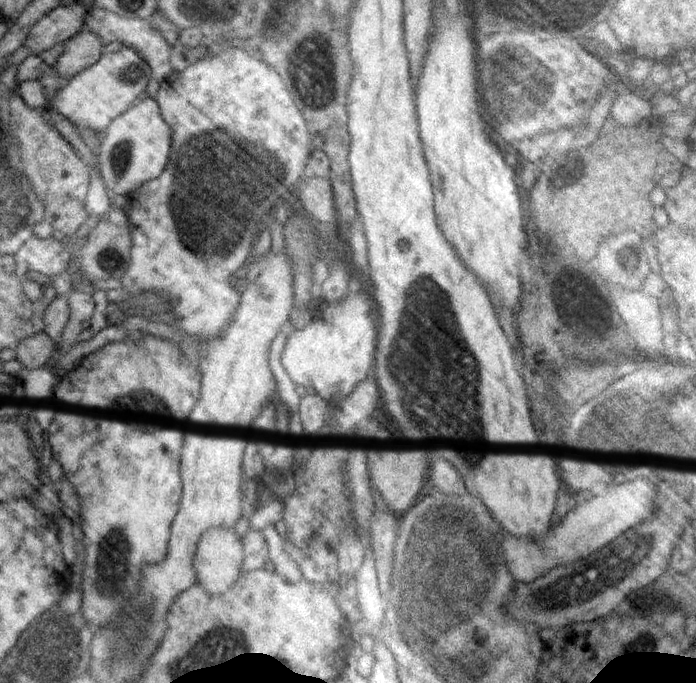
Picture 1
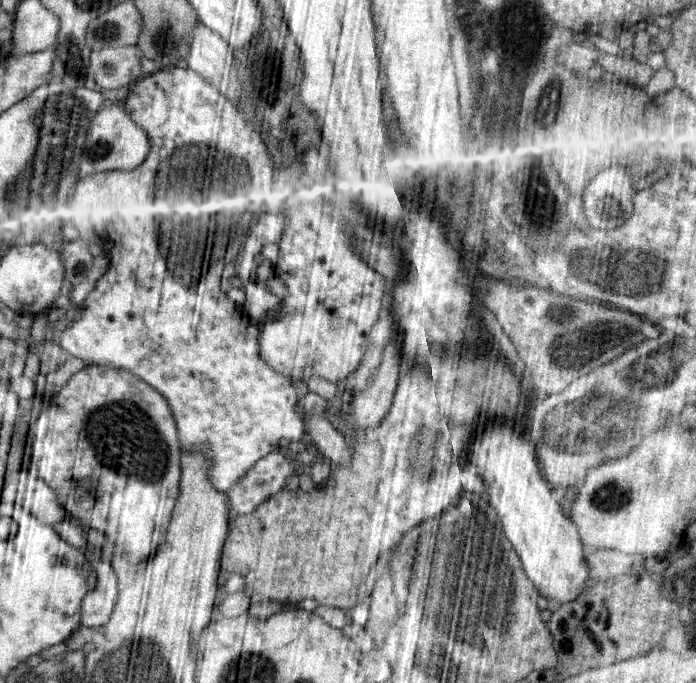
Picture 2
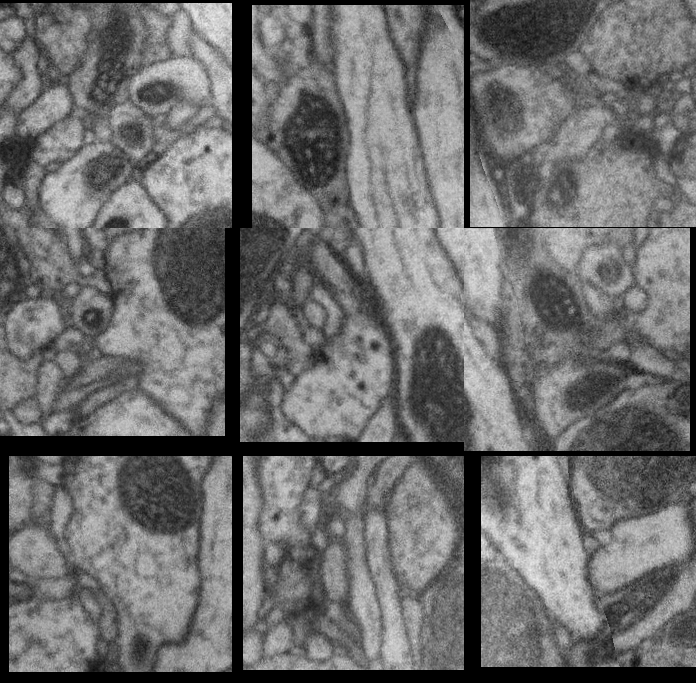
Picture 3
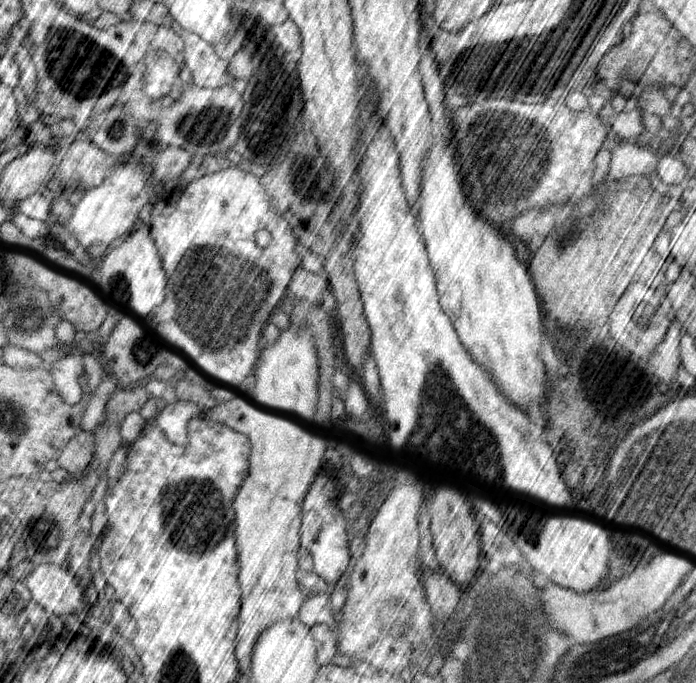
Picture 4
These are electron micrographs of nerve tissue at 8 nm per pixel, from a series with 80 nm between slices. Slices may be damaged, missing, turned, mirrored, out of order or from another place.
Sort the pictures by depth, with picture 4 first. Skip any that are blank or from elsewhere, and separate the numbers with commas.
4, 1, 3, 2

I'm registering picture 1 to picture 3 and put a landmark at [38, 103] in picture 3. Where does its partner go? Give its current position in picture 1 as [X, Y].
[63, 7]

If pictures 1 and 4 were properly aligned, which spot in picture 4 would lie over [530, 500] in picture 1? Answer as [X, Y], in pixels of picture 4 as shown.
[592, 561]

